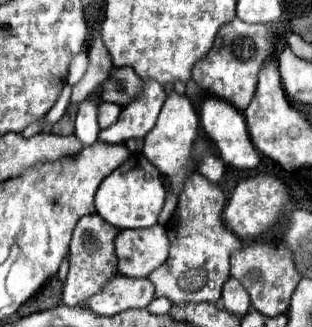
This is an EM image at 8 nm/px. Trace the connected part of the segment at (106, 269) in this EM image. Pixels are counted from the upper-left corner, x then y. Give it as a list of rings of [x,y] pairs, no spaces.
[[[90,214],[80,218],[80,222],[74,228],[74,236],[70,242],[70,272],[64,282],[64,304],[66,306],[78,306],[86,302],[90,296],[102,290],[108,278],[116,274],[116,254],[114,254],[114,238],[118,230],[110,226],[104,218],[98,214]]]

